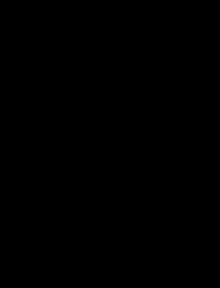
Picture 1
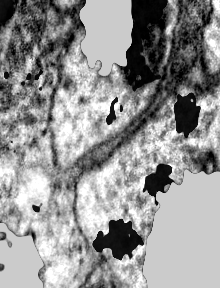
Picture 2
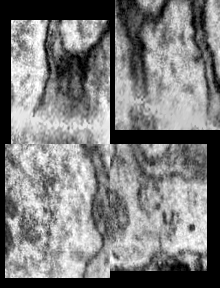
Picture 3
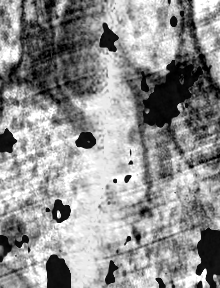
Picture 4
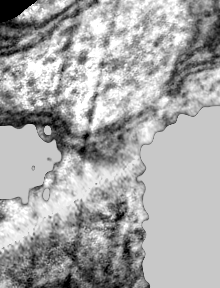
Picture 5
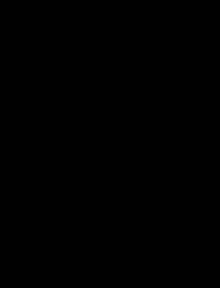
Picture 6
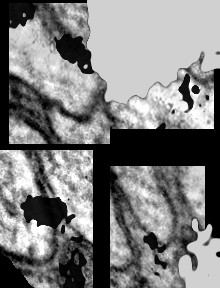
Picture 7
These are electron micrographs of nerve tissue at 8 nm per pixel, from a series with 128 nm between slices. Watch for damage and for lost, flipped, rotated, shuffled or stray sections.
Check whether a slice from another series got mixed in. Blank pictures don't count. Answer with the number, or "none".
none

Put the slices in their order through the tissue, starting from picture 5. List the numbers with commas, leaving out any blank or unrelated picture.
5, 2, 4, 3, 7

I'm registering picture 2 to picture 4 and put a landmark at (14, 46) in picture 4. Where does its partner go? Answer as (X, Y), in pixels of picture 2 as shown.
(206, 61)

